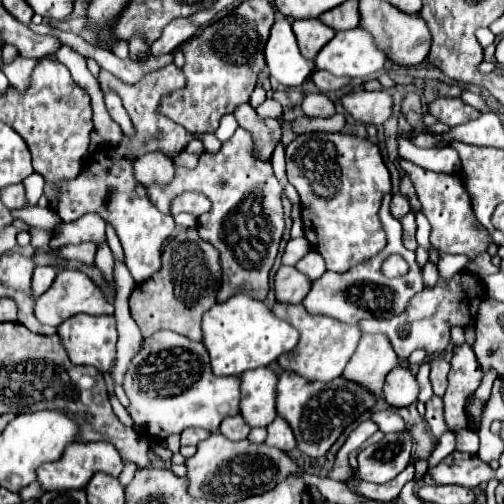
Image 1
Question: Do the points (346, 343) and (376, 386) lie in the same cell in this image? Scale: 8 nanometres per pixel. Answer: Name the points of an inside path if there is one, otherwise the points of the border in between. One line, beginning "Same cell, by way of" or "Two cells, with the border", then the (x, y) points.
Two cells, with the border (343, 375), (343, 372), (345, 371), (345, 368), (347, 367), (349, 360), (357, 351), (357, 346), (360, 342), (362, 333)

